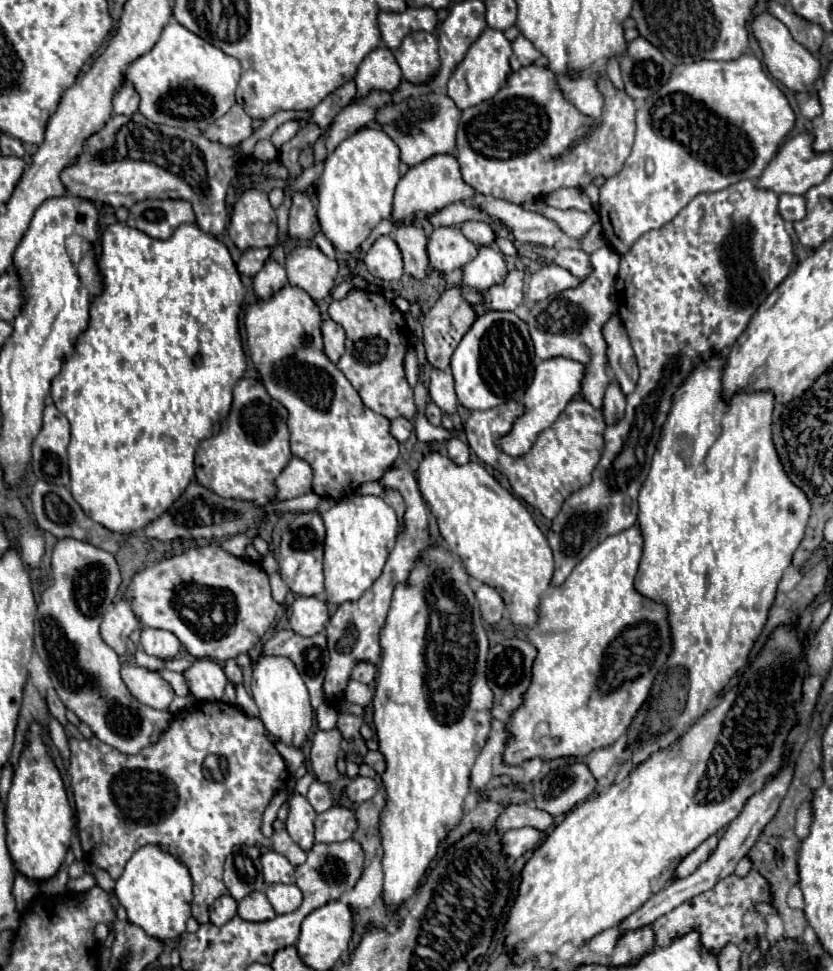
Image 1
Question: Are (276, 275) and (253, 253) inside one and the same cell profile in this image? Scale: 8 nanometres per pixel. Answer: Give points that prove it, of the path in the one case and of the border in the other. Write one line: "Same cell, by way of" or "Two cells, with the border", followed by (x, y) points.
Two cells, with the border (251, 281), (264, 267), (266, 260), (269, 260), (269, 257), (271, 257)

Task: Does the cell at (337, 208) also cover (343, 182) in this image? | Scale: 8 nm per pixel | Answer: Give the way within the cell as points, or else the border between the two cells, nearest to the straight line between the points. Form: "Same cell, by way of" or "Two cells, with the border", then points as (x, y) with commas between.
Same cell, by way of (340, 196)

